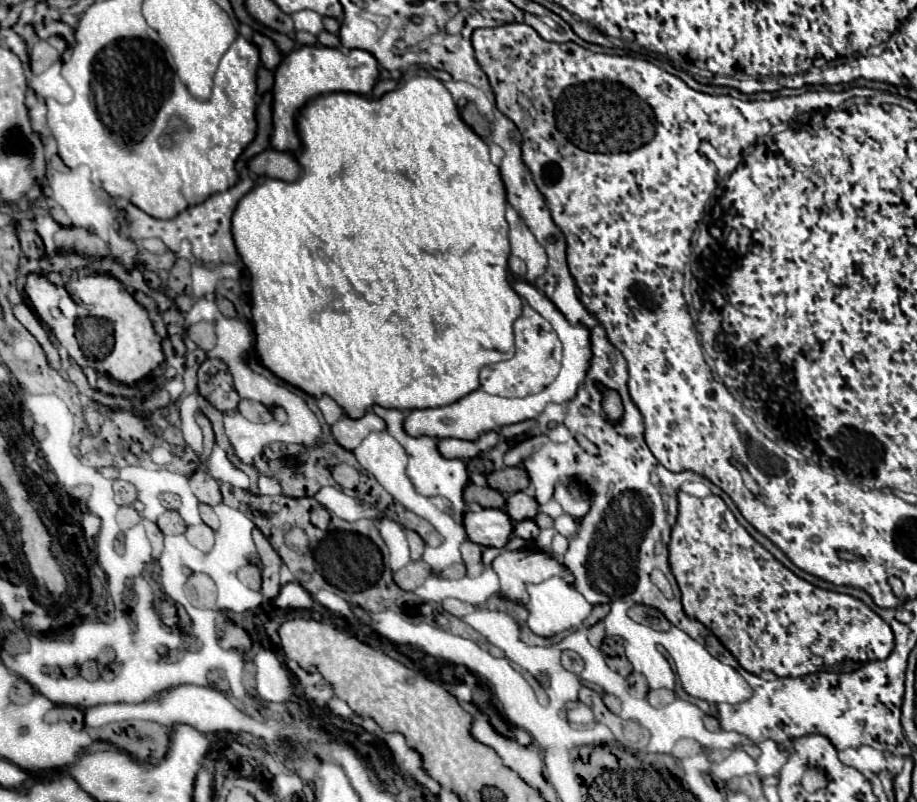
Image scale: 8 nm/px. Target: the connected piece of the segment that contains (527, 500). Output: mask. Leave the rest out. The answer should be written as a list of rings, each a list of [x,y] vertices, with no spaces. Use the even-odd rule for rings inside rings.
[[[519,491],[507,499],[507,513],[513,521],[525,521],[535,519],[539,513],[539,503],[533,495]]]

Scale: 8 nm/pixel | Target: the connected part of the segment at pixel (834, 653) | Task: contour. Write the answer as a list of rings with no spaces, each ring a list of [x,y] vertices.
[[[679,491],[679,517],[677,523],[673,527],[671,533],[671,545],[669,545],[669,563],[671,563],[671,571],[681,587],[683,593],[683,609],[689,617],[699,619],[707,629],[711,629],[713,635],[719,637],[719,641],[737,657],[737,661],[741,663],[743,669],[747,669],[749,673],[759,675],[763,669],[773,671],[777,677],[805,677],[811,673],[819,673],[819,671],[833,671],[833,673],[851,673],[851,669],[859,669],[869,661],[879,661],[879,659],[887,659],[895,647],[895,637],[891,627],[875,613],[871,611],[863,601],[851,597],[851,595],[843,595],[843,593],[835,593],[835,591],[827,591],[827,589],[819,589],[811,583],[807,583],[805,579],[799,579],[795,573],[791,573],[787,567],[783,567],[765,547],[761,547],[749,533],[747,529],[735,519],[735,515],[729,511],[729,507],[723,503],[721,497],[709,495],[705,499],[687,495],[683,491]]]

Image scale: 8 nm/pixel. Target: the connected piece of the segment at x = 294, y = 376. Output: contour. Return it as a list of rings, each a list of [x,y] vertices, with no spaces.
[[[411,77],[403,83],[403,87],[385,93],[381,99],[377,101],[369,101],[367,97],[355,95],[355,93],[329,93],[329,95],[321,95],[313,101],[309,101],[299,117],[297,117],[297,127],[299,127],[299,137],[303,141],[303,151],[299,155],[299,165],[303,169],[301,177],[297,181],[279,181],[279,179],[265,179],[261,185],[253,187],[237,205],[235,213],[233,213],[233,239],[237,245],[237,251],[247,267],[249,279],[251,279],[251,307],[253,307],[253,327],[255,327],[255,337],[257,337],[257,355],[261,359],[261,363],[265,367],[269,367],[277,377],[281,377],[283,381],[299,387],[301,391],[313,395],[313,397],[321,397],[321,395],[329,395],[333,397],[343,411],[349,417],[361,417],[367,409],[371,409],[373,405],[381,405],[381,407],[391,407],[391,409],[427,409],[427,407],[443,407],[447,403],[455,403],[455,399],[461,399],[463,395],[475,391],[479,387],[479,369],[483,365],[489,363],[499,363],[505,361],[513,355],[513,321],[521,315],[521,297],[515,293],[515,289],[511,287],[509,279],[507,279],[507,259],[509,259],[509,225],[505,221],[505,187],[503,181],[499,177],[499,169],[491,163],[489,159],[489,147],[485,145],[485,141],[481,137],[477,137],[463,121],[461,115],[457,111],[457,105],[451,97],[451,93],[447,91],[447,87],[435,79],[435,77]]]

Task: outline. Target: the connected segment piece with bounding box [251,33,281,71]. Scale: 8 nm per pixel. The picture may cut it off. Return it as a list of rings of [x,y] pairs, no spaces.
[[[253,33],[251,41],[259,47],[263,65],[265,65],[267,69],[275,71],[275,67],[281,63],[281,55],[279,55],[279,49],[275,47],[273,39],[269,39],[269,37],[267,37],[267,35],[263,35],[263,33]]]

